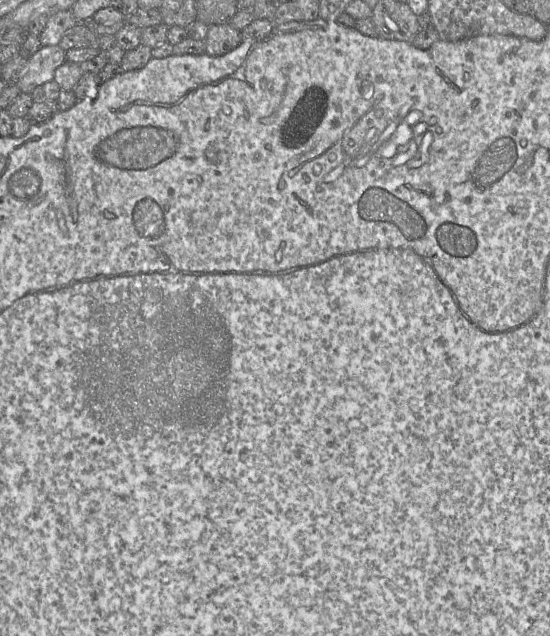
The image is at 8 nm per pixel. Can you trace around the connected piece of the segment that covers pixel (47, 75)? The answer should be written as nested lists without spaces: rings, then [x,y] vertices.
[[[59,45],[42,46],[28,59],[28,65],[16,85],[22,93],[54,80],[56,69],[66,62],[66,51]]]

